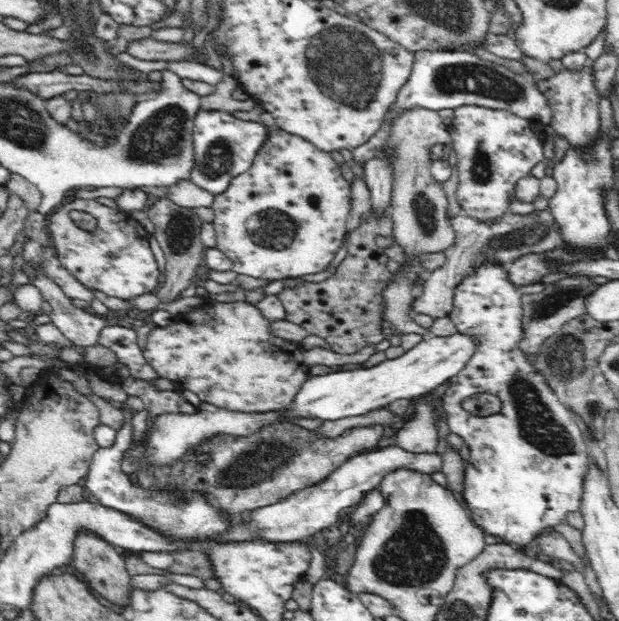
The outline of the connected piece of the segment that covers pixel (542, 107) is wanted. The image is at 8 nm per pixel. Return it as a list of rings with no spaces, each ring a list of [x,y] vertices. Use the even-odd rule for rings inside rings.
[[[428,51],[414,53],[414,63],[409,80],[401,87],[396,101],[390,107],[381,128],[360,147],[353,150],[354,163],[366,163],[376,158],[389,136],[391,121],[404,110],[426,108],[434,111],[453,109],[463,105],[502,109],[512,112],[519,118],[528,119],[540,125],[552,121],[552,110],[548,100],[534,84],[530,73],[517,74],[512,70],[464,51]]]

